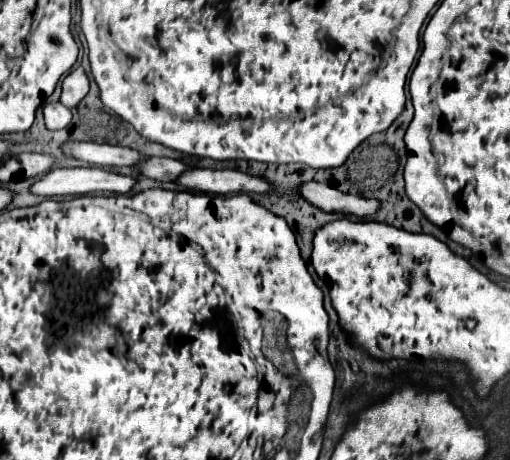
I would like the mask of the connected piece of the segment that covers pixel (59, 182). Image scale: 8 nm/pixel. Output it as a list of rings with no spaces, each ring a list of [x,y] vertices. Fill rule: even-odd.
[[[76,167],[76,169],[52,169],[38,183],[32,185],[32,193],[44,197],[62,195],[88,195],[96,191],[130,193],[138,181],[120,173],[104,171],[102,167]]]

